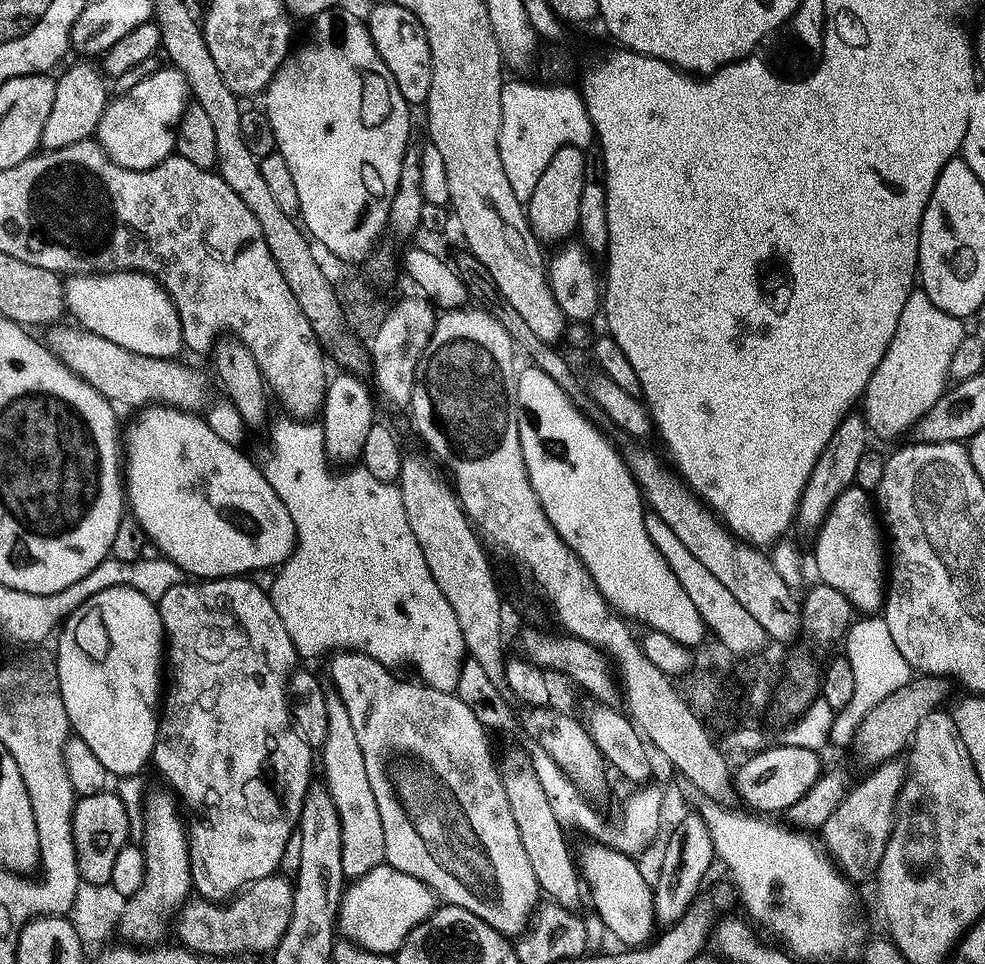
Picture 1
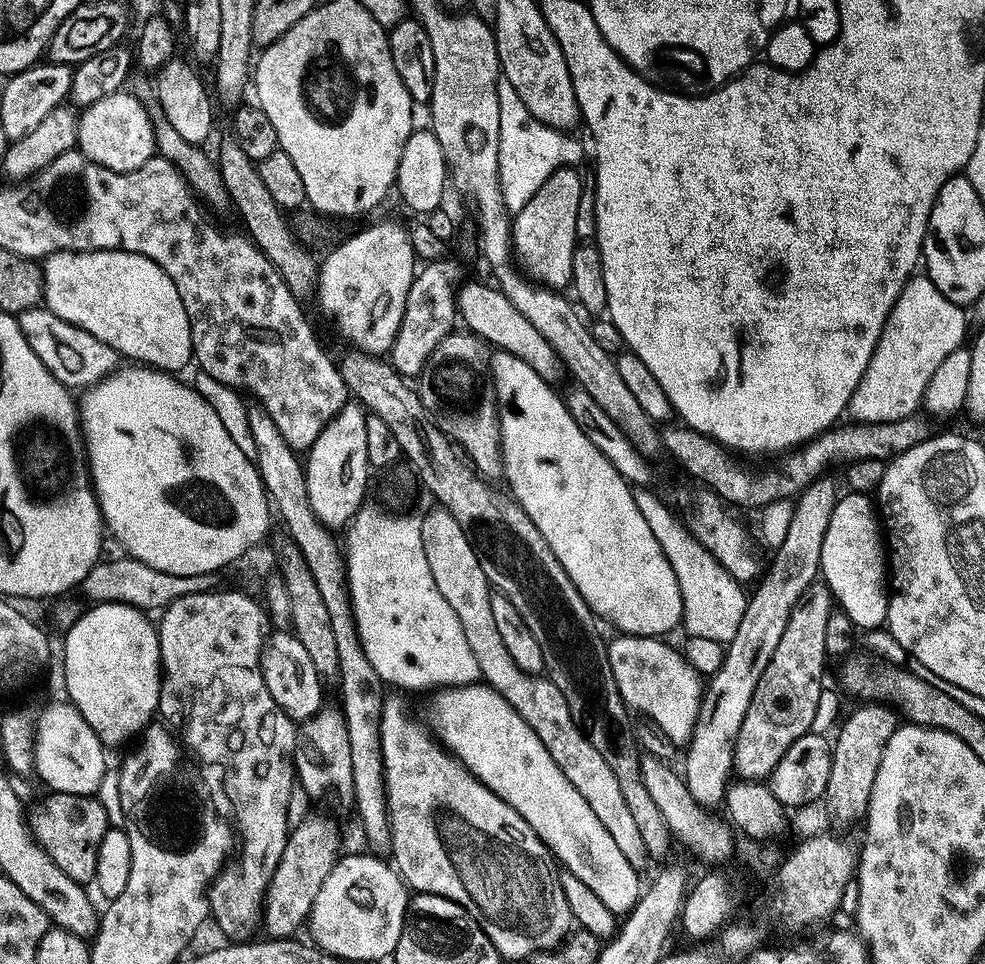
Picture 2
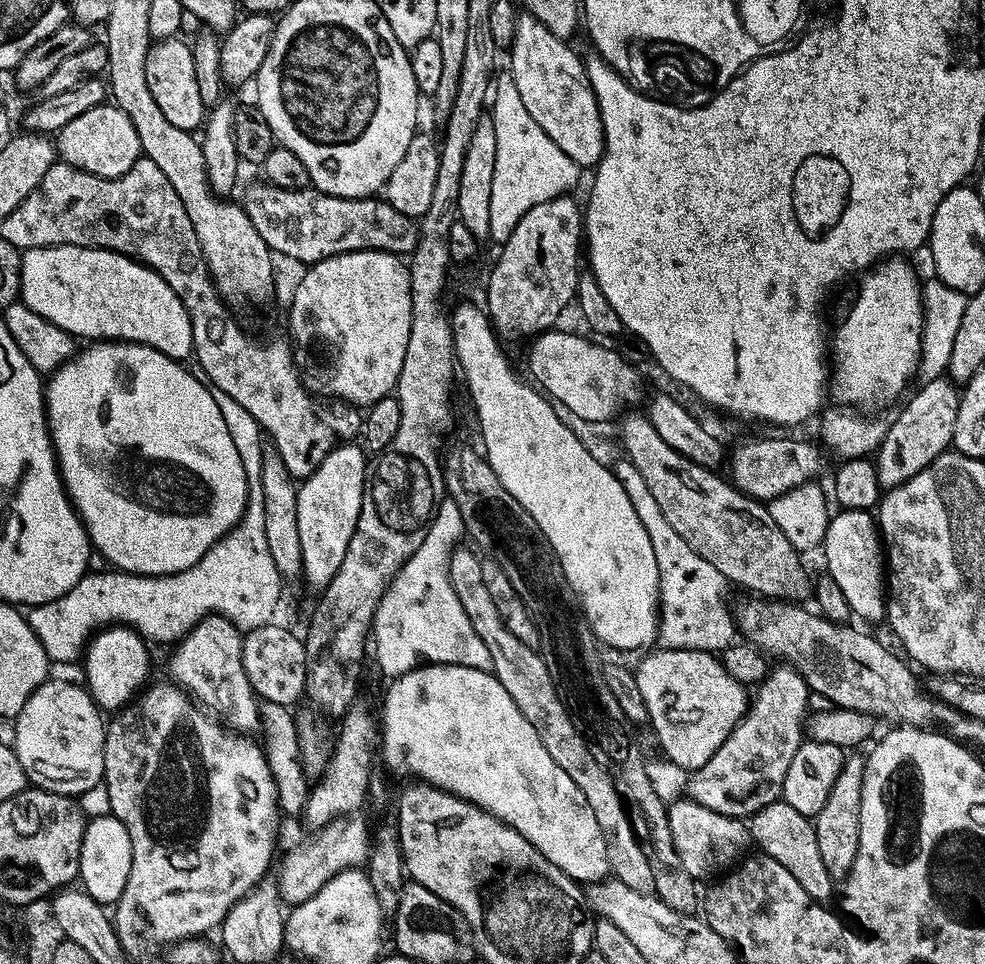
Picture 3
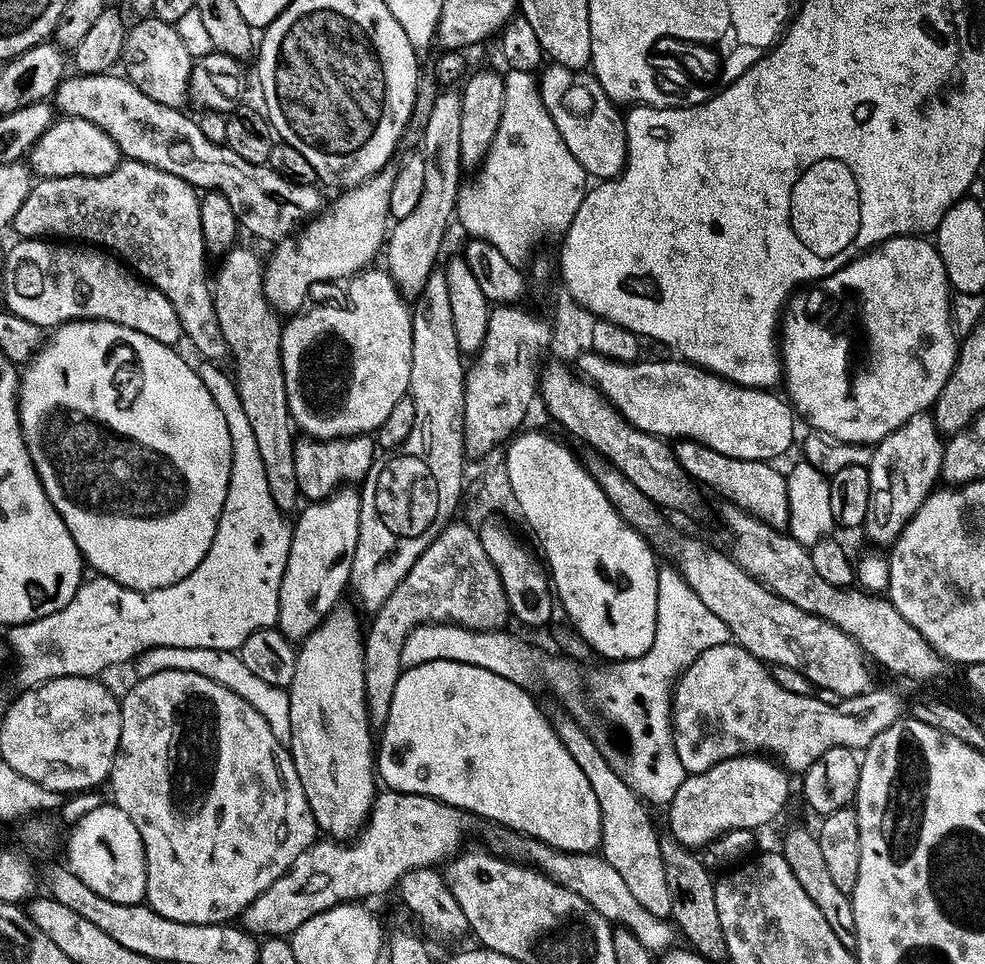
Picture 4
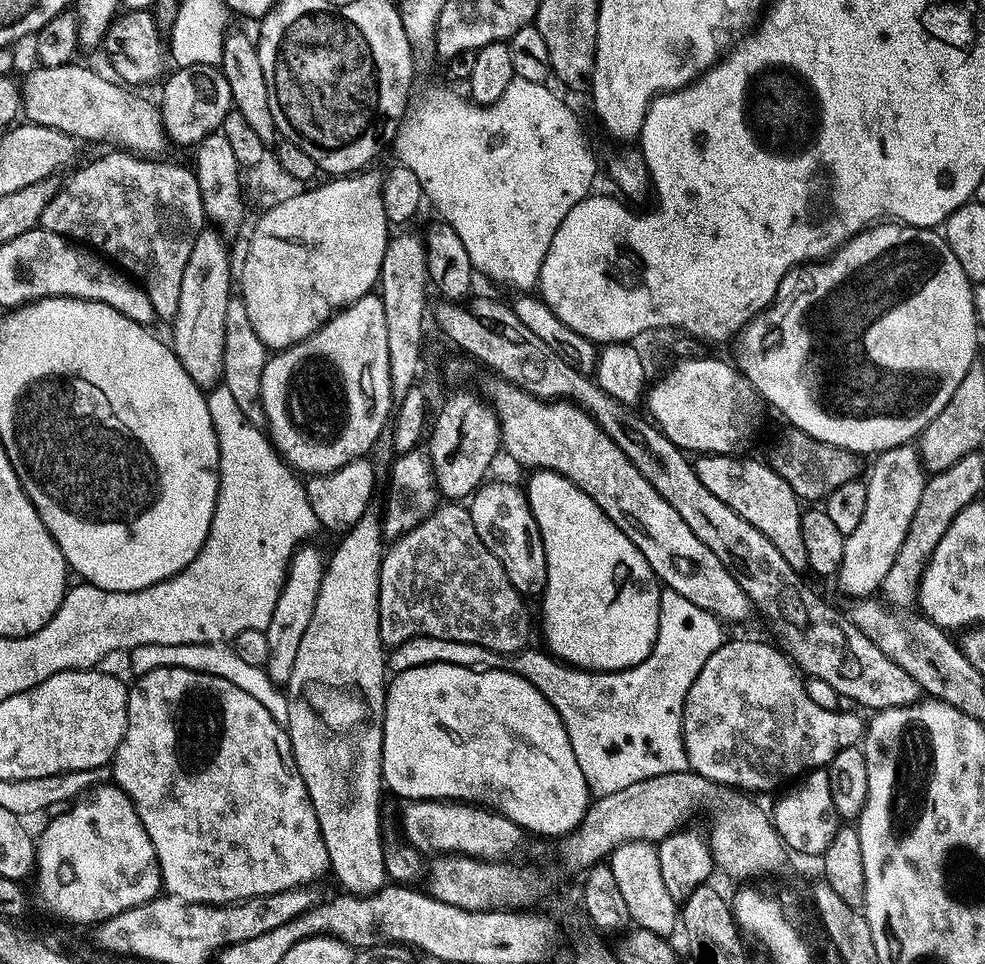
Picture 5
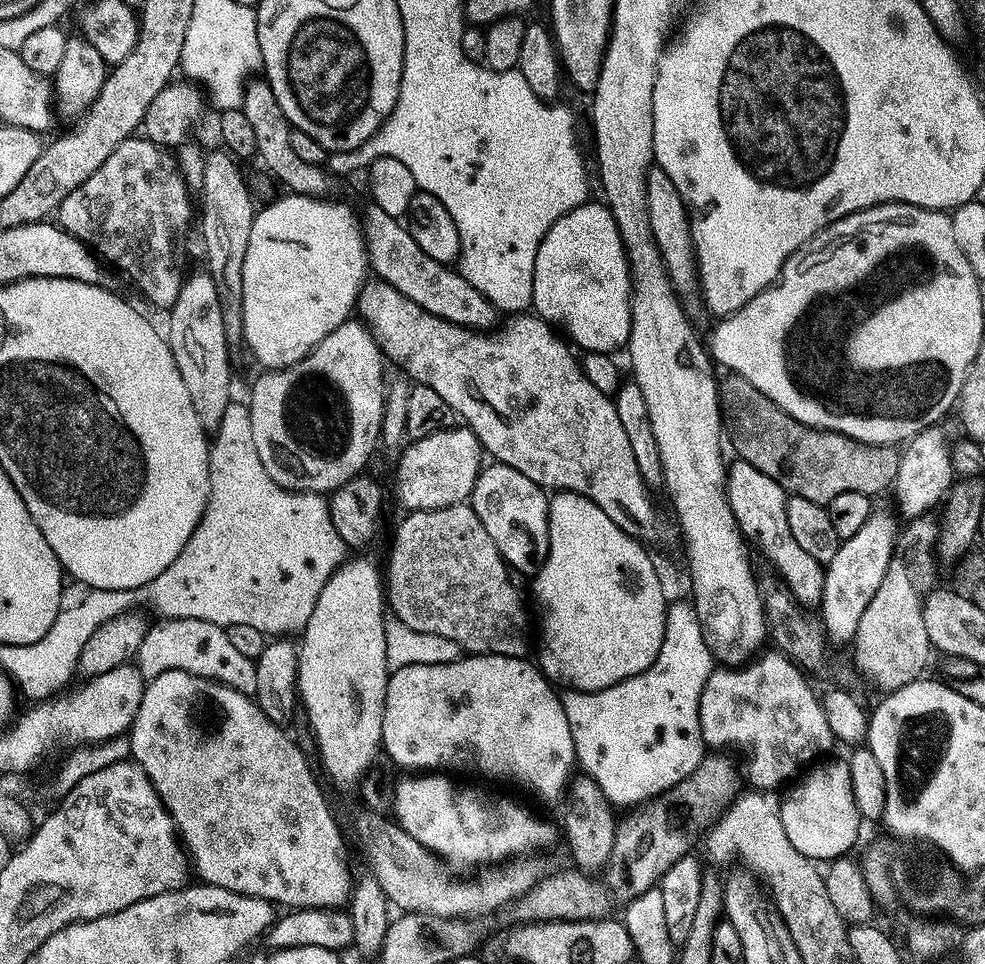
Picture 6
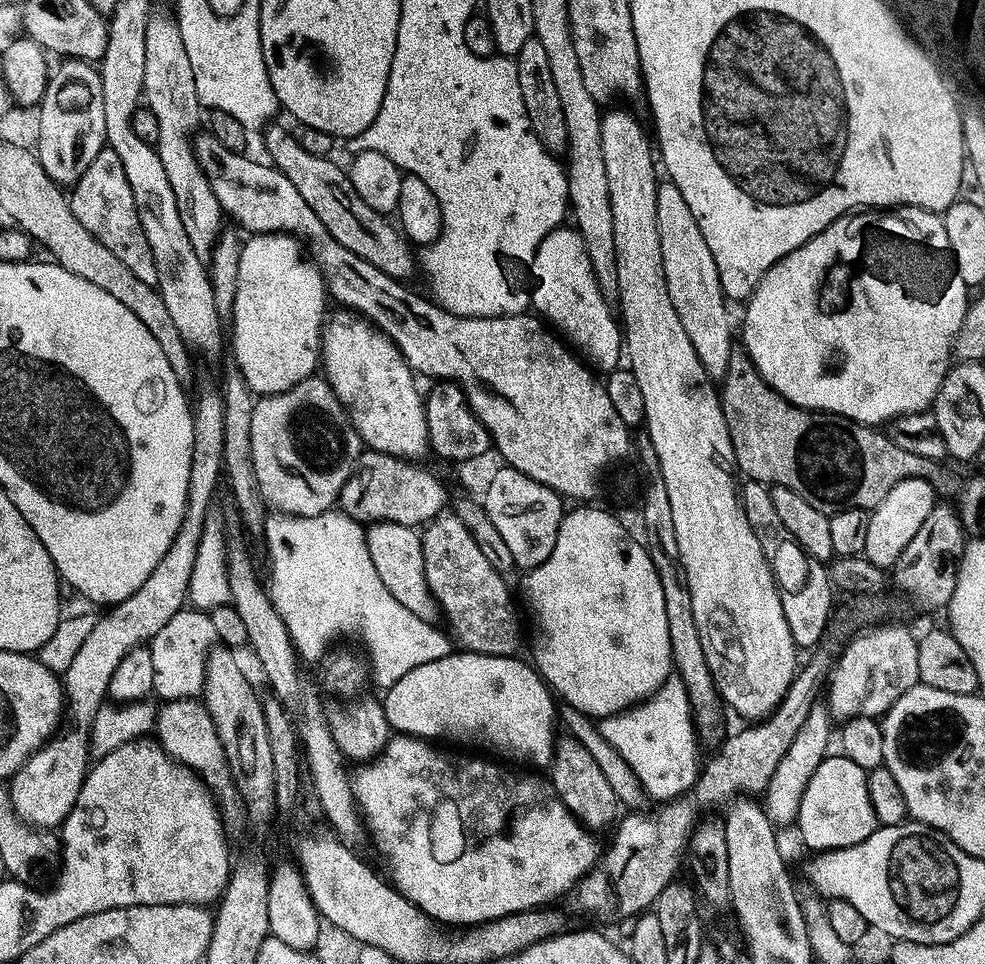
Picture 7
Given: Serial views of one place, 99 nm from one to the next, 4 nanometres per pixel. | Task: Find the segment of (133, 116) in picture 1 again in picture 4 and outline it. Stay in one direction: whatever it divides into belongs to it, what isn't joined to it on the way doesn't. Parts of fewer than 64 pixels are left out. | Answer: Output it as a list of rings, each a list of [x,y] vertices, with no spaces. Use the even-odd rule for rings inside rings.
[[[64,116],[57,119],[38,138],[26,160],[37,177],[45,176],[105,176],[122,159],[121,152],[110,134],[103,132],[92,121],[80,117]]]

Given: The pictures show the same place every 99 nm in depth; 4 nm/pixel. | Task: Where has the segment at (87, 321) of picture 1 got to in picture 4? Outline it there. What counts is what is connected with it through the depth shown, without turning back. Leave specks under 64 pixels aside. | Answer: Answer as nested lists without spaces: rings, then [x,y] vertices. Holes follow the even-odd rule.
[[[20,238],[15,241],[17,244],[8,252],[8,257],[4,260],[4,304],[7,311],[18,314],[18,318],[26,318],[26,322],[34,322],[42,330],[52,330],[62,324],[67,324],[69,320],[105,320],[106,322],[118,322],[122,326],[130,326],[130,330],[138,330],[138,334],[146,334],[147,337],[154,338],[155,341],[163,344],[177,345],[182,338],[183,332],[178,316],[174,312],[173,304],[161,291],[151,284],[140,279],[133,274],[115,255],[101,250],[96,246],[81,246],[76,242],[53,242],[48,238]]]

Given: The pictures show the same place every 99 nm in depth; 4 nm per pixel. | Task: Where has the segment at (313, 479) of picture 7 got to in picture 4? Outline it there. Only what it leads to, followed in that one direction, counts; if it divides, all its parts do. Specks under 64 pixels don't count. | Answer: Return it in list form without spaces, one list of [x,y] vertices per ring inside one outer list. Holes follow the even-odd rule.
[[[369,266],[362,272],[357,272],[347,281],[348,304],[339,308],[336,304],[320,304],[317,308],[309,307],[299,314],[293,315],[292,320],[280,329],[280,358],[281,368],[284,371],[284,386],[286,388],[286,402],[288,413],[292,416],[292,423],[297,429],[300,428],[305,437],[313,440],[339,440],[346,436],[362,436],[375,433],[382,426],[390,410],[398,402],[398,398],[408,395],[408,383],[410,382],[410,358],[412,357],[412,313],[410,304],[405,297],[401,296],[396,288],[396,283],[388,277],[387,271]]]

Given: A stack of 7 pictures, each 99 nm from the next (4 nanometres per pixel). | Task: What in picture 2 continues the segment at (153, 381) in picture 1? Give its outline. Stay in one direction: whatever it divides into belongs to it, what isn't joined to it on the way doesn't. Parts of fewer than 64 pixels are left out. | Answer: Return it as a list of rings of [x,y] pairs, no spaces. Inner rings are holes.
[[[31,308],[19,313],[18,319],[26,342],[30,342],[30,350],[38,354],[42,366],[46,366],[46,370],[50,370],[50,374],[54,374],[54,378],[58,378],[58,382],[65,384],[68,389],[87,390],[116,371],[118,354],[114,349],[106,346],[106,342],[98,342],[94,334],[86,334],[86,330],[58,318],[58,314],[48,308]]]

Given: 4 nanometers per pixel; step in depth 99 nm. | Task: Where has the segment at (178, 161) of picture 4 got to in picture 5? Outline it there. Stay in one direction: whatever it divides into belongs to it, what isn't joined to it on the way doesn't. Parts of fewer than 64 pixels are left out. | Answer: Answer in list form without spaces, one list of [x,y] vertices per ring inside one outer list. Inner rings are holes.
[[[80,63],[62,66],[38,66],[24,81],[21,91],[22,112],[32,124],[62,130],[73,139],[104,142],[137,155],[158,156],[168,146],[167,132],[159,107],[133,92],[129,87],[112,82]]]

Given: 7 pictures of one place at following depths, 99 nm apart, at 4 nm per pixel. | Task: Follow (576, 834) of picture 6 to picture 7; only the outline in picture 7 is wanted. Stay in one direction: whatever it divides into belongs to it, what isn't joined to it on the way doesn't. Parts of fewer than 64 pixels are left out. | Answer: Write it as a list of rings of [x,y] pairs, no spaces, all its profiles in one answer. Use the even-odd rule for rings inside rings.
[[[569,734],[560,735],[555,737],[552,745],[550,765],[550,771],[552,771],[550,783],[556,792],[556,797],[564,803],[566,810],[570,810],[576,816],[585,829],[596,830],[592,828],[604,828],[608,823],[611,825],[617,819],[616,808],[618,809],[613,787],[606,782],[601,767],[594,762],[593,755],[582,746],[580,741]]]

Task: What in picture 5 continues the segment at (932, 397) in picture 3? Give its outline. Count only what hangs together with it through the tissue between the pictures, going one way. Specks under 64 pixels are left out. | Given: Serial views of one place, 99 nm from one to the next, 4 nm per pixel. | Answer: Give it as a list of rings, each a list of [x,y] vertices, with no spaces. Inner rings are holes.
[[[911,443],[899,444],[879,453],[876,460],[866,472],[866,510],[862,514],[862,522],[849,536],[844,537],[842,562],[838,571],[840,588],[851,598],[868,598],[879,593],[884,586],[886,573],[894,566],[894,558],[898,558],[898,550],[902,550],[902,542],[906,539],[906,530],[910,530],[910,522],[914,522],[914,512],[918,510],[918,502],[922,502],[922,490],[926,483],[926,469],[920,460],[919,451]]]

